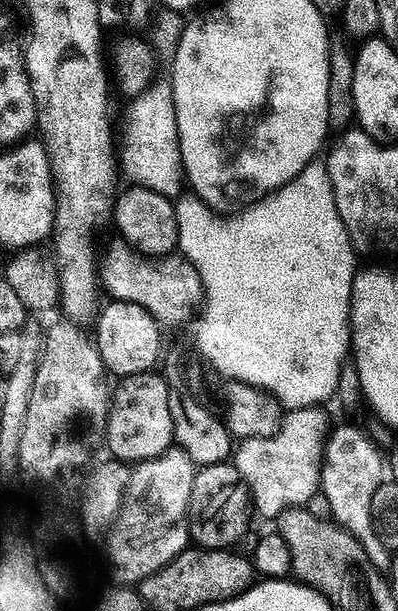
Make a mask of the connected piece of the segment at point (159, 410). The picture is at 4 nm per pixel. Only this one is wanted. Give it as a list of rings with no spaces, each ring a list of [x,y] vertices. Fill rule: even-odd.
[[[157,370],[145,371],[139,375],[127,375],[121,380],[118,388],[112,391],[112,406],[107,417],[105,446],[110,446],[110,451],[115,460],[137,461],[140,459],[154,459],[162,455],[174,443],[174,426],[170,412],[170,396],[172,388],[158,376]]]

